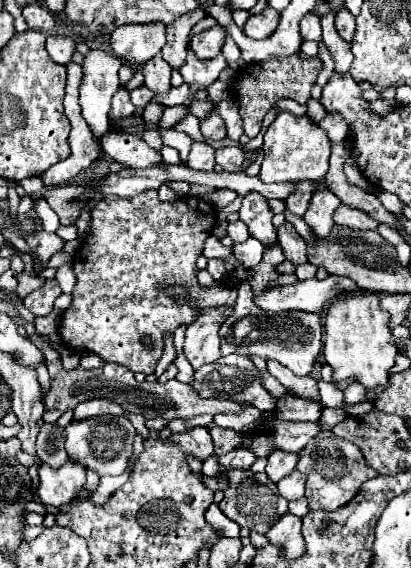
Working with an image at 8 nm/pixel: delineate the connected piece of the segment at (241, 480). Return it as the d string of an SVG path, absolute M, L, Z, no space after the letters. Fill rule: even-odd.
M251 469L249 471L229 471L229 487L225 487L225 497L219 503L221 511L233 519L239 527L249 527L251 531L257 533L267 533L269 527L273 527L281 515L287 513L287 501L279 495L277 485L261 473L255 475Z

